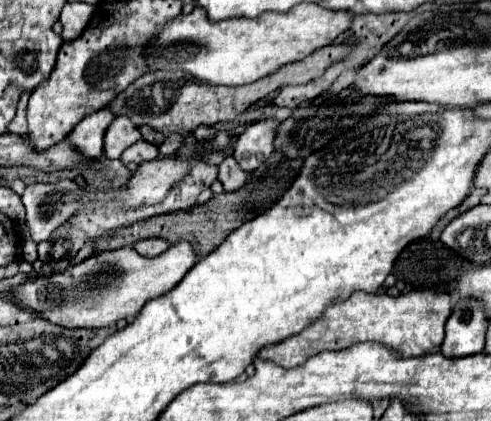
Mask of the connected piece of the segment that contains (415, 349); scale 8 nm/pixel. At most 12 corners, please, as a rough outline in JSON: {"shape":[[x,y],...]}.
{"shape":[[358,291],[258,357],[290,369],[378,341],[416,357],[442,345],[450,295]]}

